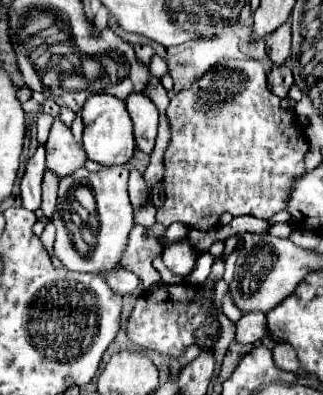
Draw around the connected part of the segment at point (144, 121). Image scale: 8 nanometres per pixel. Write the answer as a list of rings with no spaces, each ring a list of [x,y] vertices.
[[[143,91],[129,93],[129,97],[125,99],[125,105],[133,119],[137,147],[145,153],[151,153],[155,147],[155,137],[157,137],[159,109]]]

